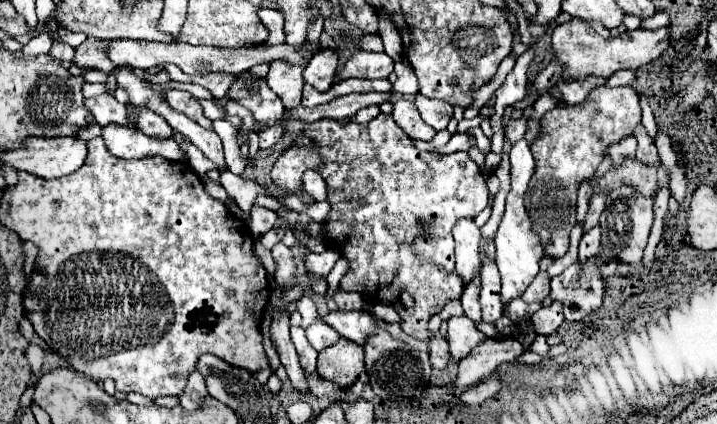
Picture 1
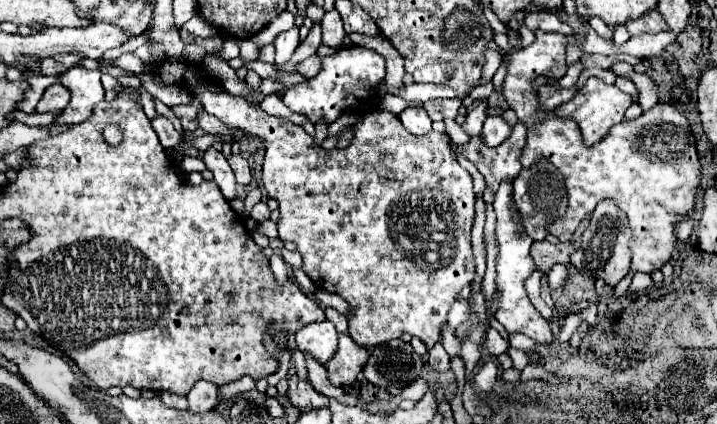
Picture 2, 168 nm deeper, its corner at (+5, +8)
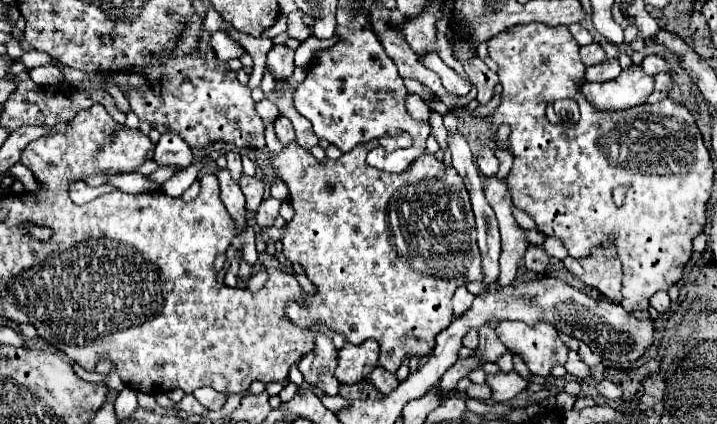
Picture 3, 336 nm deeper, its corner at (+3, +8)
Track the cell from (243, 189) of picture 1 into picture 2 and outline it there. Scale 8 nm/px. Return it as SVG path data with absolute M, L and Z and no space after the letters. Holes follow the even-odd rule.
M185 156L183 160L180 162L182 170L187 173L195 172L195 171L203 171L206 169L205 164L202 159L195 158L191 156Z

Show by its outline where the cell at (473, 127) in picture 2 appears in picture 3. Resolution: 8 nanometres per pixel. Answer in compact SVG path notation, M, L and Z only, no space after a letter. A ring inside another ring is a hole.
M478 56L472 62L462 62L462 66L464 66L464 72L468 74L470 82L478 90L478 102L486 104L492 98L494 86L498 84L498 74L494 70L490 70Z

